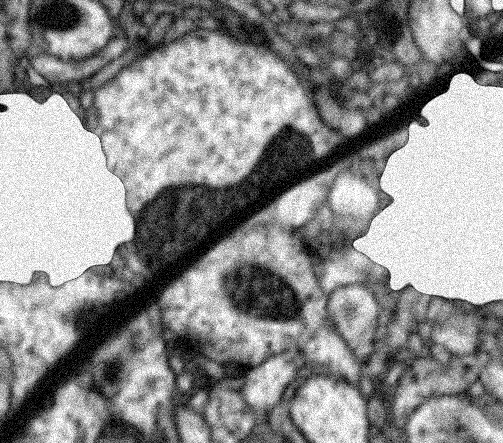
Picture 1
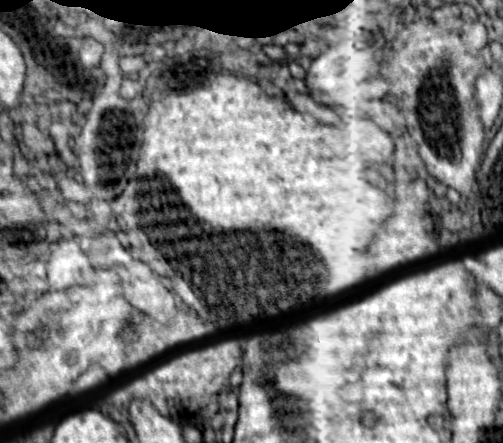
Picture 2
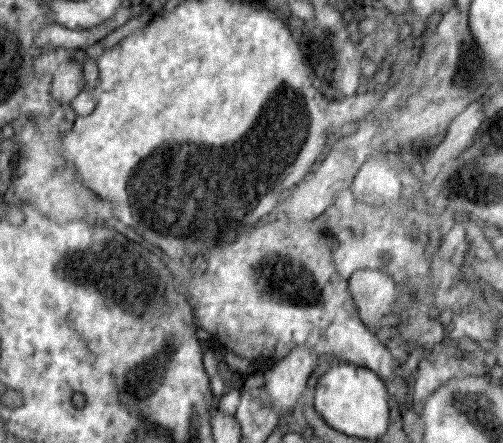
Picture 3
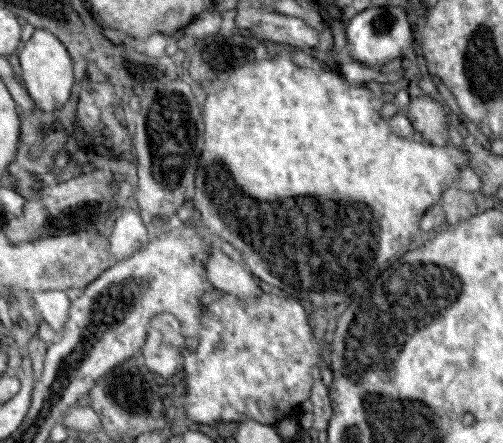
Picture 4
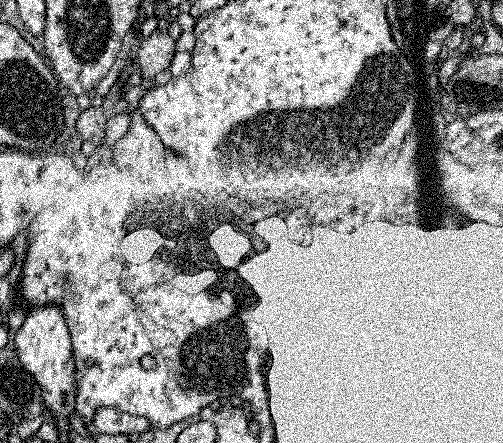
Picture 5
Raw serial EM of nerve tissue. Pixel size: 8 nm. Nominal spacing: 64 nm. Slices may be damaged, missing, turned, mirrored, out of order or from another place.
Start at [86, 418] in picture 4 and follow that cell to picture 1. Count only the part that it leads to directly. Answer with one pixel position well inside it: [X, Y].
[462, 334]

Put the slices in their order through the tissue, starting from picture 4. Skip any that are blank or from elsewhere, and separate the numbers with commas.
4, 5, 2, 3, 1

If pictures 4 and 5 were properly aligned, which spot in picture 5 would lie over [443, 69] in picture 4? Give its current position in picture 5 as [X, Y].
[129, 14]

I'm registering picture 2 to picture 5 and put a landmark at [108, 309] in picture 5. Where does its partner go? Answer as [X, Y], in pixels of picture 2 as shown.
[405, 363]

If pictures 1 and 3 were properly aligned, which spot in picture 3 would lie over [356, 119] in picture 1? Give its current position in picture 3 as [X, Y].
[349, 70]

